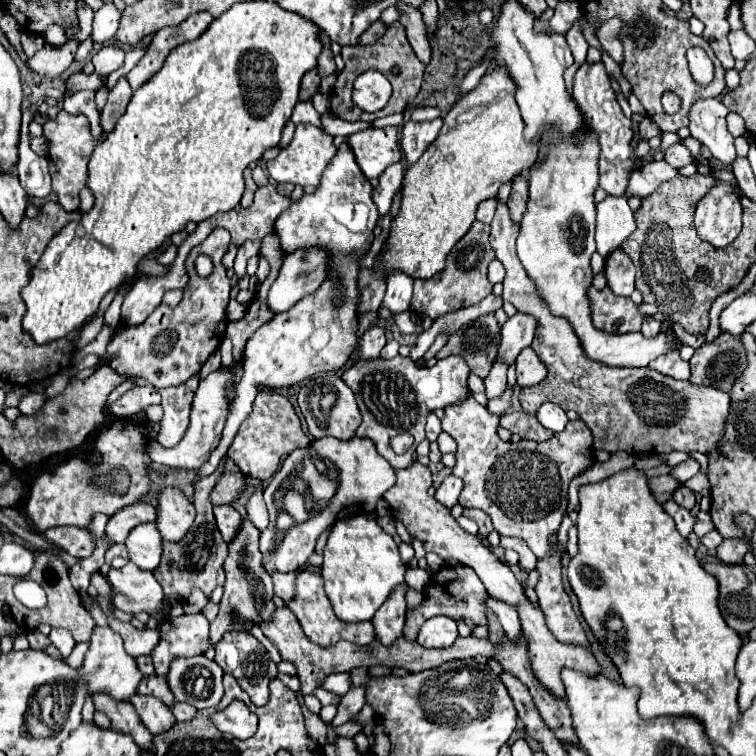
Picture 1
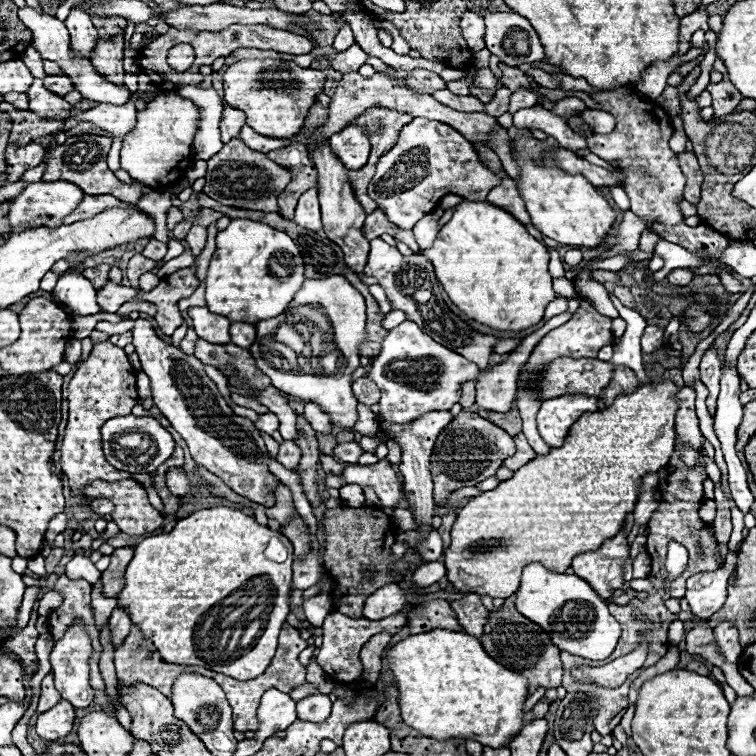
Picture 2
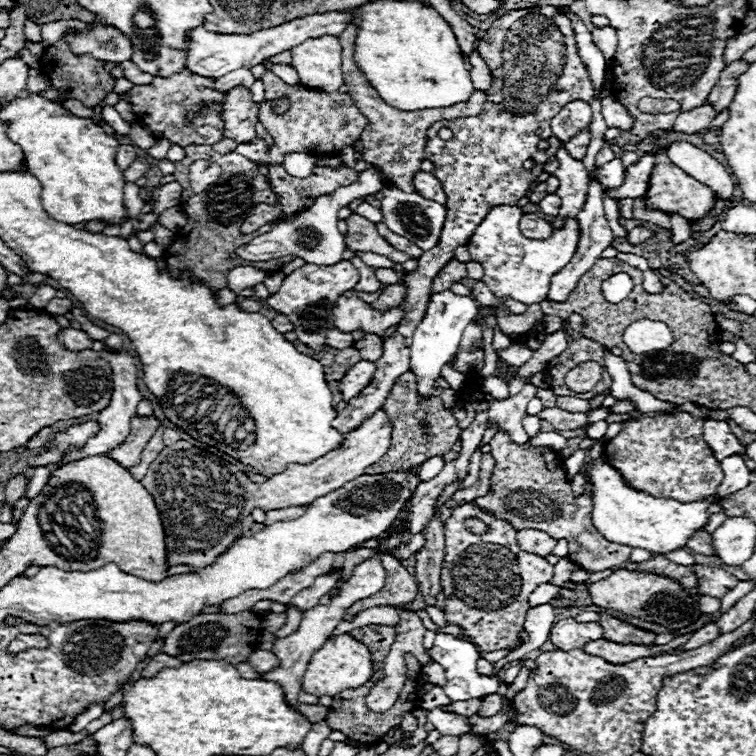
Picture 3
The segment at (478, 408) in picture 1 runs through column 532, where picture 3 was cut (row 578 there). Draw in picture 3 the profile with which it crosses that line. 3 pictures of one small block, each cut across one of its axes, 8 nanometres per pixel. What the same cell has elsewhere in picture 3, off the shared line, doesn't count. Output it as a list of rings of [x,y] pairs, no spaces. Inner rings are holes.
[[[464,504],[452,510],[450,518],[444,520],[444,538],[446,538],[446,556],[442,562],[442,592],[446,594],[446,622],[456,624],[464,628],[466,636],[474,640],[474,644],[480,646],[484,652],[494,650],[516,650],[520,648],[520,632],[524,630],[524,616],[528,612],[528,596],[544,582],[550,582],[554,576],[554,566],[548,564],[542,556],[532,556],[528,552],[520,552],[516,544],[516,530],[510,528],[510,524],[504,524],[500,520],[492,520],[492,514],[480,512],[472,504]],[[462,510],[472,510],[476,516],[488,524],[486,534],[474,534],[470,532],[462,522]]]

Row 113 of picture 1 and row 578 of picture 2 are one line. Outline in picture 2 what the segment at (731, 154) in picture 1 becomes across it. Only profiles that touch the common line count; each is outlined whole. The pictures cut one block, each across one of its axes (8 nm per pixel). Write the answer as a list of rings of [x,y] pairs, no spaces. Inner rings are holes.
[[[729,551],[725,558],[725,565],[714,572],[700,572],[694,574],[688,580],[686,596],[684,600],[690,606],[690,612],[698,620],[708,620],[714,612],[718,612],[726,600],[726,586],[728,578],[735,569],[737,556],[735,552]]]

